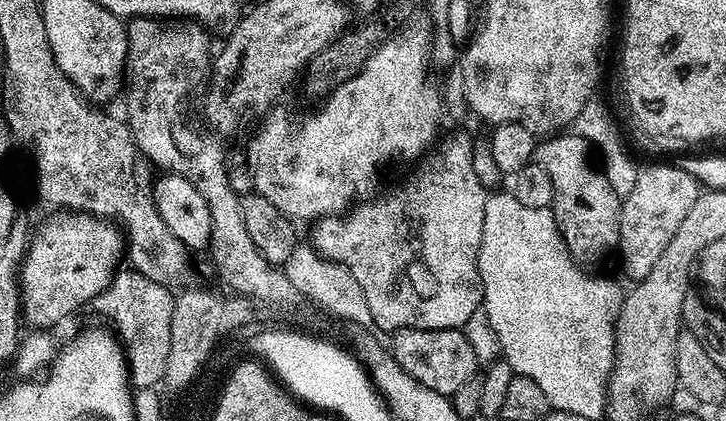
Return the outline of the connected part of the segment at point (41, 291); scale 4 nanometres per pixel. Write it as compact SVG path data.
M60 210L55 214L57 216L50 217L27 245L18 273L23 319L30 320L40 330L55 329L55 324L62 323L71 312L78 311L83 304L91 305L96 296L111 286L126 252L125 237L115 223L81 211Z

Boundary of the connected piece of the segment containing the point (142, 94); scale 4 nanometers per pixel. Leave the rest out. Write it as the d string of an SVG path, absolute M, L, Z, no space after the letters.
M138 16L127 21L126 27L128 29L128 62L126 68L126 96L128 92L128 116L126 115L126 123L129 130L132 132L132 137L135 140L135 145L141 157L149 156L158 167L164 168L165 173L173 176L181 176L186 178L186 182L194 182L194 190L198 190L198 194L202 194L202 198L206 198L206 204L210 206L210 218L212 219L212 243L210 245L210 253L212 252L212 264L216 267L216 272L220 275L220 280L228 288L233 288L238 295L244 296L249 301L257 300L258 302L268 302L277 304L288 304L293 301L294 294L292 293L293 284L290 278L286 278L286 274L277 265L270 264L262 253L259 252L258 247L254 246L253 239L250 238L246 230L246 220L243 218L243 206L241 204L241 197L236 196L236 192L232 189L232 180L228 177L228 164L224 161L224 144L219 135L215 131L207 130L203 132L196 124L184 124L184 112L180 107L184 104L184 99L199 86L200 83L207 81L210 76L210 69L214 63L213 53L208 53L208 36L209 33L204 31L201 27L192 26L196 28L167 28L167 23L161 22L156 18L149 18L146 16Z

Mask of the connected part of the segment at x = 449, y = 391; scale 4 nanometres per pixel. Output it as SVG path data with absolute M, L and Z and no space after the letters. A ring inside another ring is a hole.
M402 328L391 333L390 351L392 357L422 386L434 390L442 396L452 395L466 382L470 382L478 372L478 363L470 342L458 328L446 330L422 330L421 328Z

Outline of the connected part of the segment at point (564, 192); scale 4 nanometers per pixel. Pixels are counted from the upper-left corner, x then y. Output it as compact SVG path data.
M553 134L541 139L538 144L538 162L550 174L550 180L554 182L554 198L552 199L552 213L556 215L556 221L560 227L560 233L565 246L572 259L581 266L596 264L604 260L608 255L615 253L619 246L619 218L622 198L610 186L610 182L604 177L603 171L592 161L594 156L593 145L589 144L582 136L575 134Z

